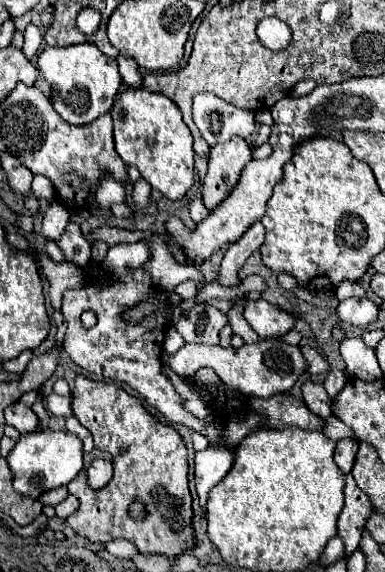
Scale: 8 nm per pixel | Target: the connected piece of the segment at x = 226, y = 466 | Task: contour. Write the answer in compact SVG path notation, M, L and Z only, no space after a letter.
M209 446L203 452L195 454L195 486L199 492L199 504L201 510L207 504L209 492L213 486L217 486L233 464L233 452L217 446Z

